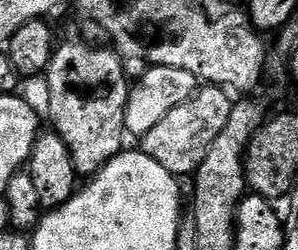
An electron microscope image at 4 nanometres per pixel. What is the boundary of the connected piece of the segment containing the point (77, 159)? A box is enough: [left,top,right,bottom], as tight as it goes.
[44,40,131,179]

